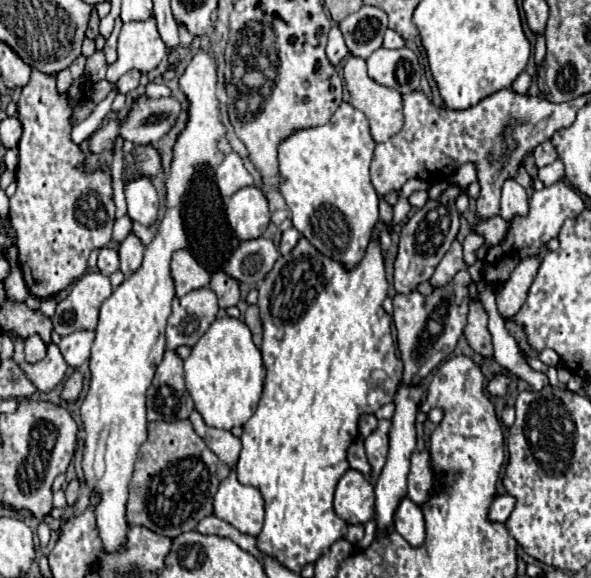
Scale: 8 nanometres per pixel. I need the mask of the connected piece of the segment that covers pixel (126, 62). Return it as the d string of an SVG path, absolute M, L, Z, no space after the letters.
M154 16L148 20L122 24L118 36L118 60L112 66L108 66L106 80L114 84L122 74L126 74L132 68L150 72L162 62L166 52L168 50L166 44L160 40Z

